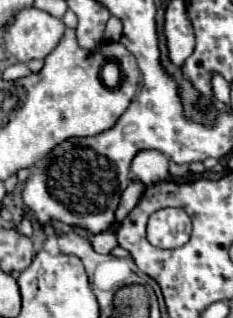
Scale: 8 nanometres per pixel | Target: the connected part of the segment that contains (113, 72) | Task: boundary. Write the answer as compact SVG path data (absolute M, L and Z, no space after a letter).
M106 63L102 67L102 81L110 89L116 89L118 87L118 83L122 81L122 71L120 71L118 63Z

